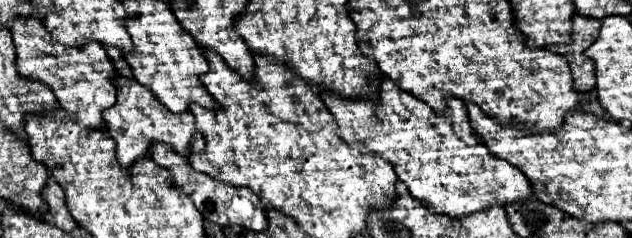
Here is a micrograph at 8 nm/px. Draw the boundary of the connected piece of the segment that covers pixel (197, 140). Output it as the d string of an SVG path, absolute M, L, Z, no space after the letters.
M115 76L115 86L117 86L117 102L109 110L103 112L103 120L107 126L107 132L117 144L117 160L121 166L127 170L137 158L147 156L149 146L153 142L165 142L175 148L181 156L189 156L193 152L201 152L205 148L205 140L201 132L195 128L195 118L191 112L185 114L169 114L149 90L145 90L135 78L125 78L125 76Z

